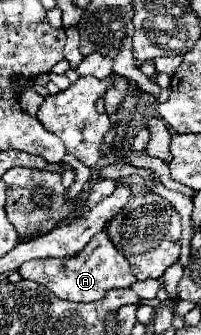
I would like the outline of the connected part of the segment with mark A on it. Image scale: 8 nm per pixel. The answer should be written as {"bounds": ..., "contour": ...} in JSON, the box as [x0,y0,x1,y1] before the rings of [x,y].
{"bounds":[18,230,136,302],"contour":[[[106,230],[98,232],[74,258],[46,258],[46,260],[30,260],[18,268],[22,278],[34,280],[48,290],[52,290],[58,298],[68,298],[74,302],[98,302],[112,288],[130,288],[136,278],[130,270],[128,260],[116,250],[110,242]]]}

